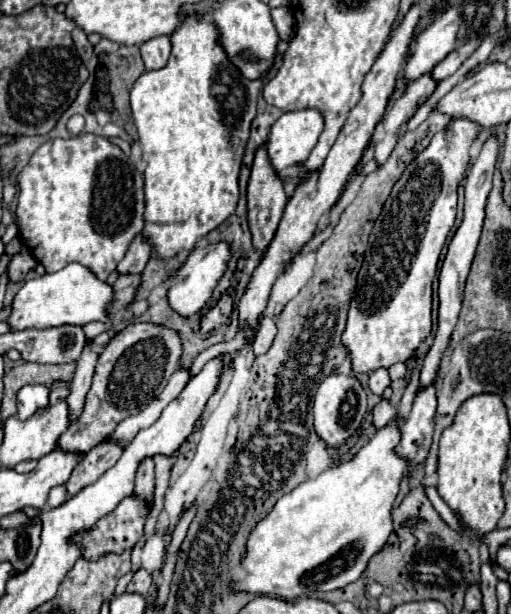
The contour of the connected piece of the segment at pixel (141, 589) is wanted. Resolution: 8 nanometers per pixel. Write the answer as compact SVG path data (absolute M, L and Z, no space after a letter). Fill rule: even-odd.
M140 568L138 572L134 572L134 578L132 578L132 582L128 584L126 592L136 592L136 594L140 594L140 596L144 596L144 598L148 598L150 584L152 584L152 576L150 576L144 568Z

